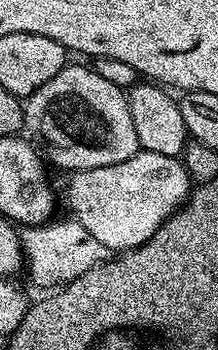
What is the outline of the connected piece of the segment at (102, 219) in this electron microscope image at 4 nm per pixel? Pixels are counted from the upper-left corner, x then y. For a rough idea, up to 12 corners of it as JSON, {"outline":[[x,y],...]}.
{"outline":[[142,150],[73,171],[67,214],[114,253],[190,194],[179,158]]}

